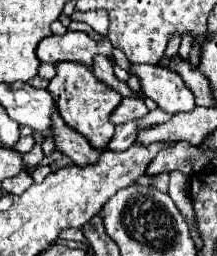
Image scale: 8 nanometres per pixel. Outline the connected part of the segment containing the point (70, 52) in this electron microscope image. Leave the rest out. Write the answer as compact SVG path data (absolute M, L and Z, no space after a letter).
M67 32L65 36L49 36L39 42L37 56L41 62L81 62L85 66L93 64L93 58L97 54L113 58L113 44L101 36L99 40L93 40L87 32Z

